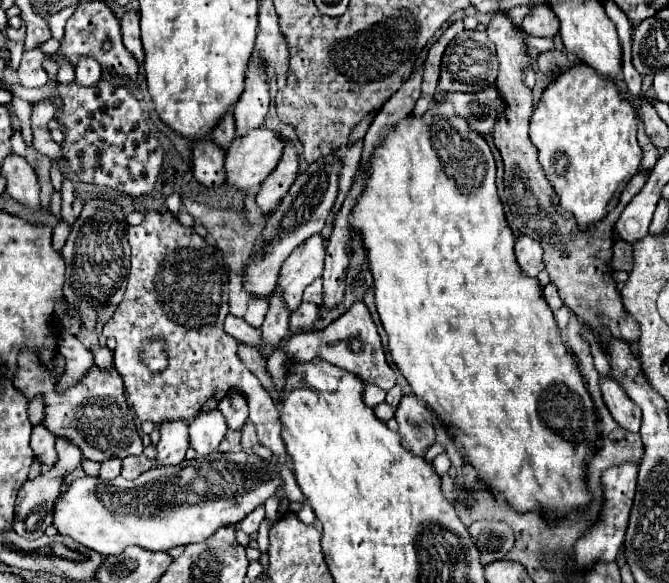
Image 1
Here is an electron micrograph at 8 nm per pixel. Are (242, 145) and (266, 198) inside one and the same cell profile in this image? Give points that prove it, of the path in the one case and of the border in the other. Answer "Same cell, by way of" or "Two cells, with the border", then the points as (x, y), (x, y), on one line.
Two cells, with the border (253, 195), (259, 191), (259, 186), (279, 163), (280, 157), (283, 155), (284, 145), (286, 144), (285, 140)

